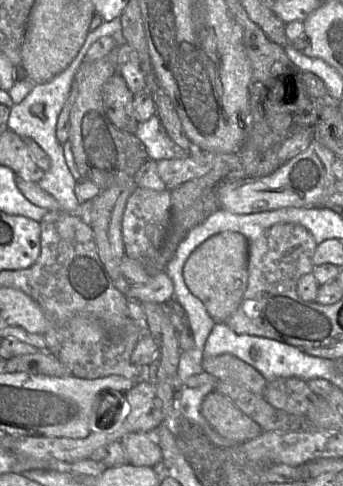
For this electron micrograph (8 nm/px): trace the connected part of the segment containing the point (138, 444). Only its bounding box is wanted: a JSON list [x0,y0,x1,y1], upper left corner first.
[120,433,162,467]

